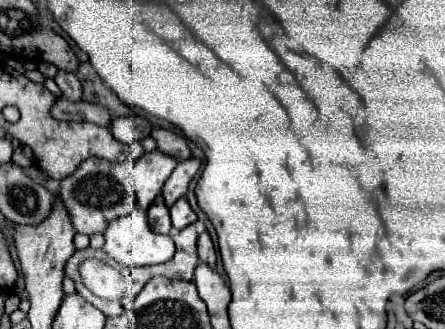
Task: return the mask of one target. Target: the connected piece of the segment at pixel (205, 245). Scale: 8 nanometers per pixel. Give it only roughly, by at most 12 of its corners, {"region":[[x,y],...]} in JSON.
{"region":[[208,231],[198,237],[198,257],[214,267],[216,251]]}

